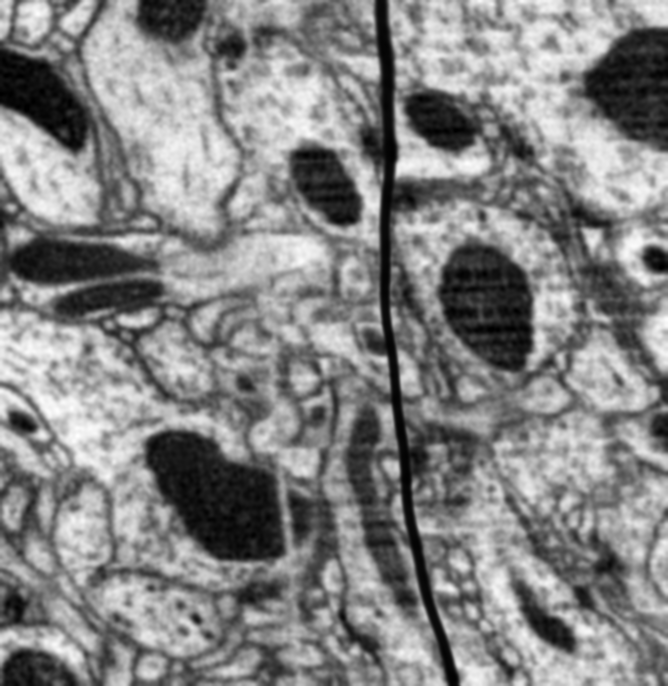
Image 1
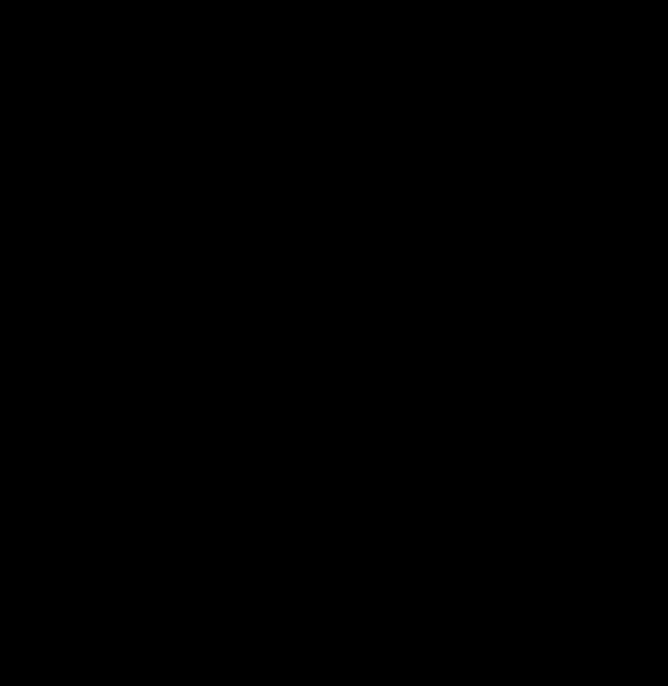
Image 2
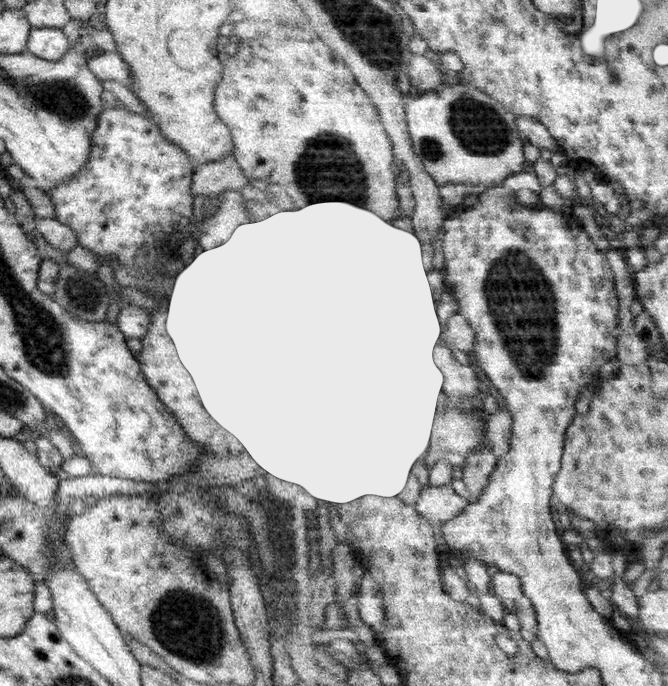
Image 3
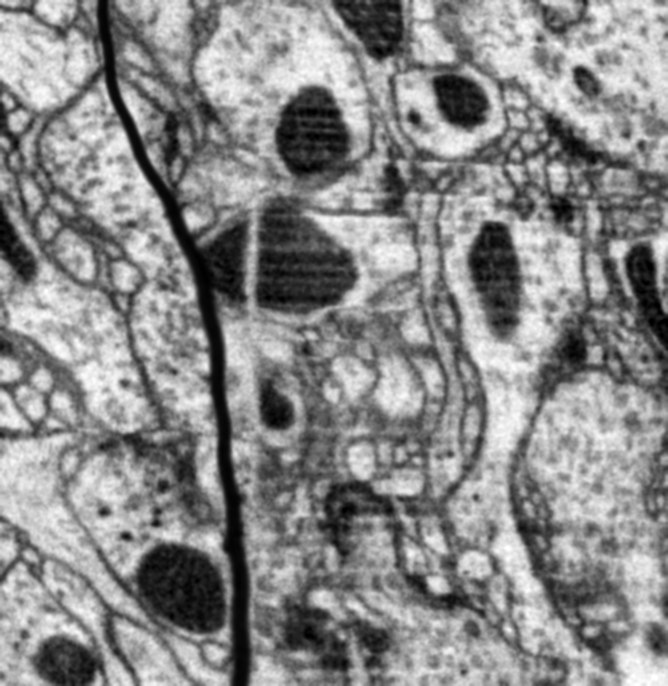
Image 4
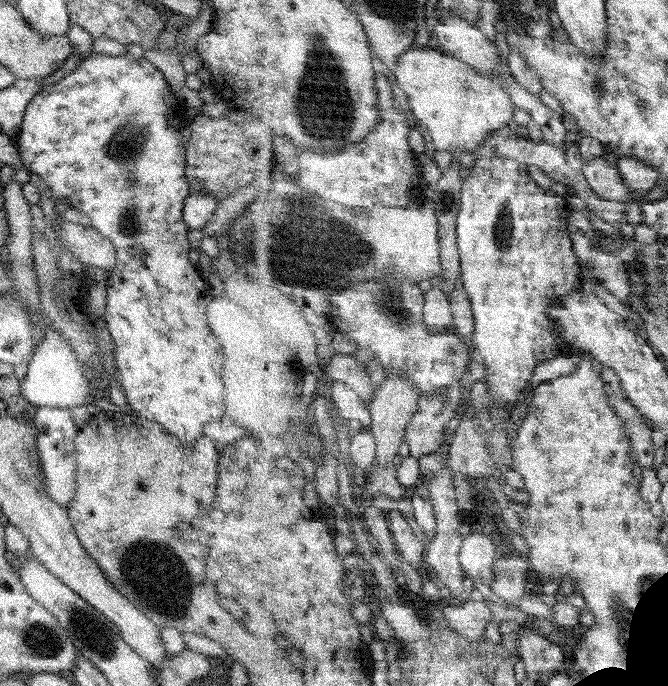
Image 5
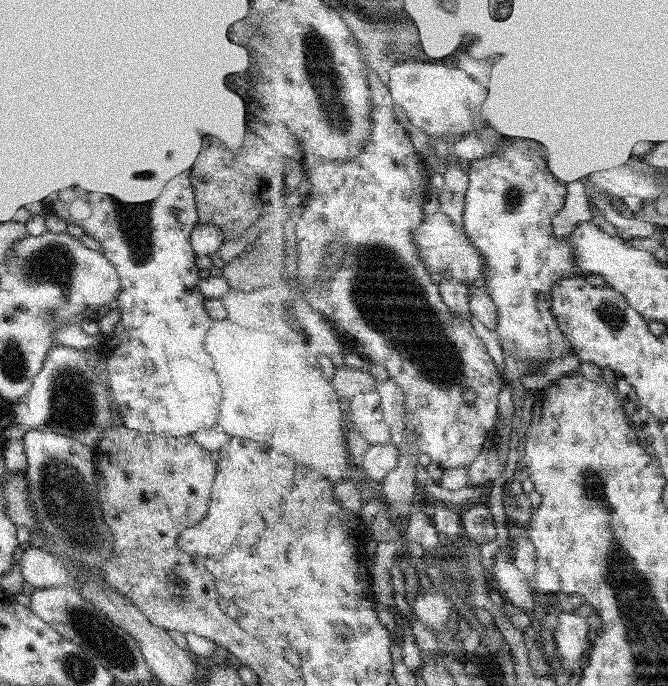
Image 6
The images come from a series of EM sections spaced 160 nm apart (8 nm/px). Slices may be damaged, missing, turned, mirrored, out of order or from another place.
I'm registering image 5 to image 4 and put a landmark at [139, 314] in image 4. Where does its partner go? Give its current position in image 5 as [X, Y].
[120, 290]

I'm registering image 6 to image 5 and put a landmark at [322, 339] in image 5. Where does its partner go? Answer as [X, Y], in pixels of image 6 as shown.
[335, 345]

